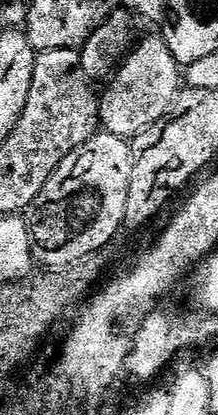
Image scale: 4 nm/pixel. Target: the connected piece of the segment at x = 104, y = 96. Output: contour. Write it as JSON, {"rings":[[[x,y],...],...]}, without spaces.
{"rings":[[[162,34],[145,36],[129,51],[122,56],[113,74],[106,80],[107,88],[98,96],[98,122],[108,135],[134,137],[140,134],[166,108],[181,87],[180,64],[176,63],[173,53],[169,53],[169,45],[165,45]]]}

